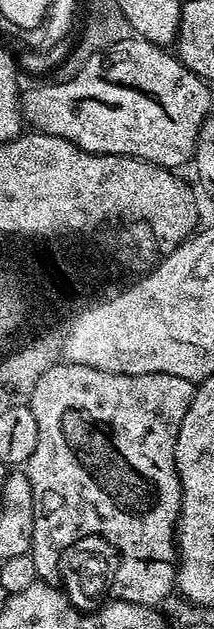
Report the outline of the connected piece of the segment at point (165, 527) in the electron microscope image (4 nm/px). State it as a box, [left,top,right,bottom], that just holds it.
[25,361,196,608]

